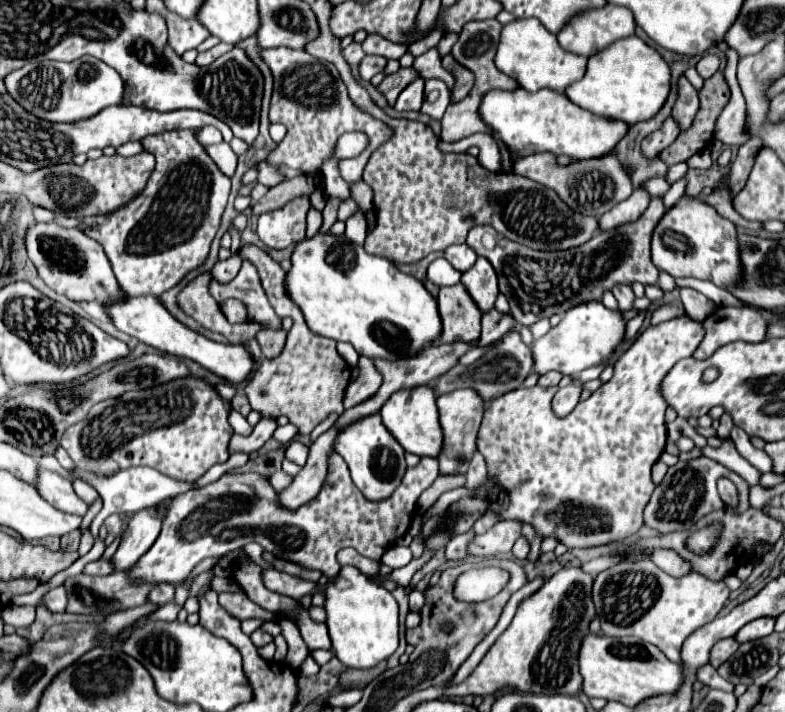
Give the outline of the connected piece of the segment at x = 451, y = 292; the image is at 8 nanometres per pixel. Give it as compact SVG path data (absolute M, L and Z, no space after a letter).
M462 282L438 290L438 310L442 318L442 336L436 344L478 340L482 312Z

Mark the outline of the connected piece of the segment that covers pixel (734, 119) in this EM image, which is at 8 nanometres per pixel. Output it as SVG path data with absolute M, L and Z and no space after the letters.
M728 50L726 58L728 58L728 66L724 70L724 76L732 90L732 98L726 104L724 112L720 114L720 120L716 120L714 138L728 146L742 146L750 138L750 134L746 130L746 100L742 96L742 90L740 90L740 84L736 78L738 56L734 50Z

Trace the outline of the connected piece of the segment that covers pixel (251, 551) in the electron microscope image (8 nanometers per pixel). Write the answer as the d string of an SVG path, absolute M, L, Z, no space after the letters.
M255 542L247 544L243 548L244 552L249 555L263 569L273 568L273 566L260 557L260 546Z

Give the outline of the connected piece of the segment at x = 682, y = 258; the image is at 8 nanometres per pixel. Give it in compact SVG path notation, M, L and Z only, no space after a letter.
M682 196L680 202L668 210L656 226L652 236L652 260L660 270L674 278L690 276L698 280L710 280L722 290L744 282L736 226L722 218L710 204L690 200L688 196Z

